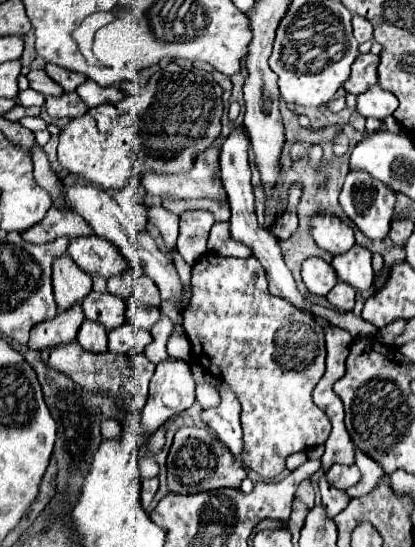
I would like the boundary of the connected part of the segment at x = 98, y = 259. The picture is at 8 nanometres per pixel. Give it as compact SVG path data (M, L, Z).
M91 235L91 237L75 237L67 245L67 255L89 275L113 277L125 271L127 261L109 241Z

